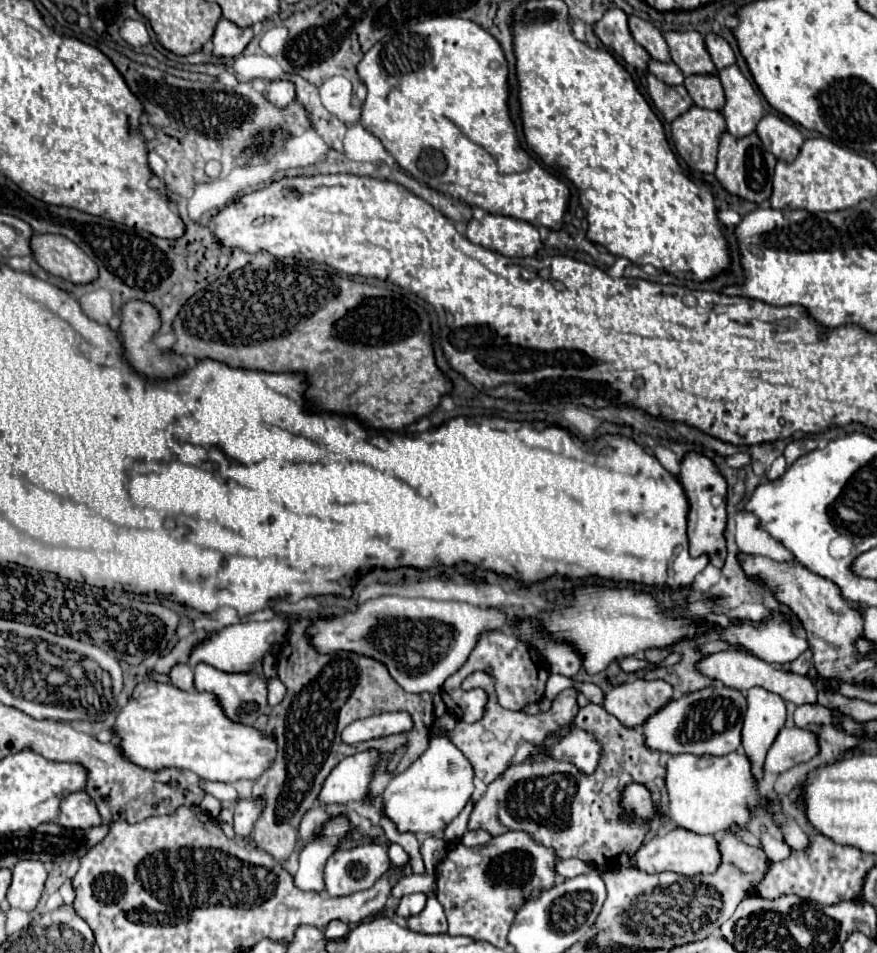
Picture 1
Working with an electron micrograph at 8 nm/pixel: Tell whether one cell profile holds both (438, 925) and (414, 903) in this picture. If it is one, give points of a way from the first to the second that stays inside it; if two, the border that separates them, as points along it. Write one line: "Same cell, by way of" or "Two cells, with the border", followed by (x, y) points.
Two cells, with the border (407, 919), (412, 918), (414, 915), (421, 914), (421, 912), (425, 909), (428, 898)

